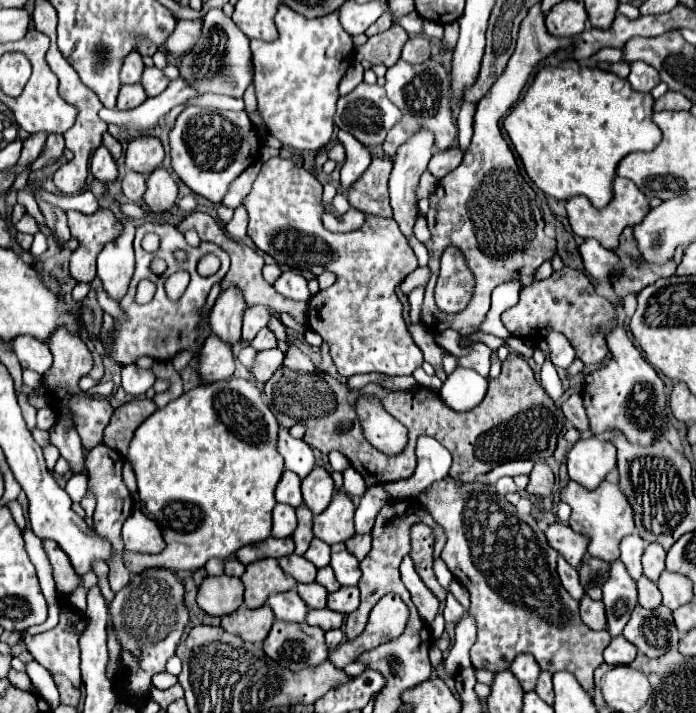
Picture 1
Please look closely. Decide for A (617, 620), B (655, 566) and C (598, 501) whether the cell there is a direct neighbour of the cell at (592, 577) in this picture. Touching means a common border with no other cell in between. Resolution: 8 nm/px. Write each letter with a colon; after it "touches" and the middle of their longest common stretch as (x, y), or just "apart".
A: touches (605, 581)
B: apart
C: touches (598, 558)

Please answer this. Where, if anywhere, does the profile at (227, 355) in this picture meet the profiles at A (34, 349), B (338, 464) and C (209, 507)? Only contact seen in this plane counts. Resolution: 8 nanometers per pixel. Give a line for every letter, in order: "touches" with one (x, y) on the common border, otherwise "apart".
A: apart
B: apart
C: touches (216, 381)

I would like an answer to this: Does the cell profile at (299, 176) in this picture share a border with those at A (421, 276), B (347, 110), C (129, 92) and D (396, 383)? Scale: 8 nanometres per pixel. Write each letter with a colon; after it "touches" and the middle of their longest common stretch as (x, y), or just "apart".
A: touches (407, 275)
B: apart
C: apart
D: touches (399, 375)

